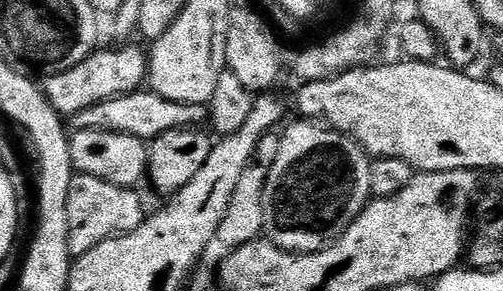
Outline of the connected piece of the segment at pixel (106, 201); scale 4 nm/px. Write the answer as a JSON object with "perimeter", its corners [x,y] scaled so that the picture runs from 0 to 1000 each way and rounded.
{"perimeter":[[[161,595],[149,598],[135,649],[135,856],[153,883],[191,856],[199,828],[215,828],[225,808],[243,808],[278,777],[290,756],[292,715],[282,715],[282,684],[272,653]]]}

